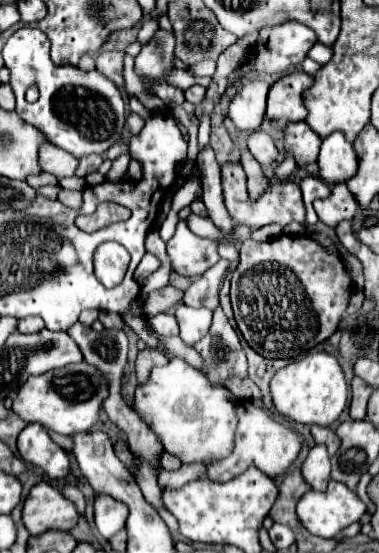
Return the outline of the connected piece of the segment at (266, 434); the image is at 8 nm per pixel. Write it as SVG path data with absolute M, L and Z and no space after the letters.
M239 402L237 416L239 416L239 426L235 432L235 450L231 456L211 462L207 466L209 478L215 482L227 482L227 480L235 478L237 474L243 474L249 466L259 468L269 478L277 478L277 476L285 474L301 450L299 436L289 426L273 420L267 412L253 406L251 402Z

